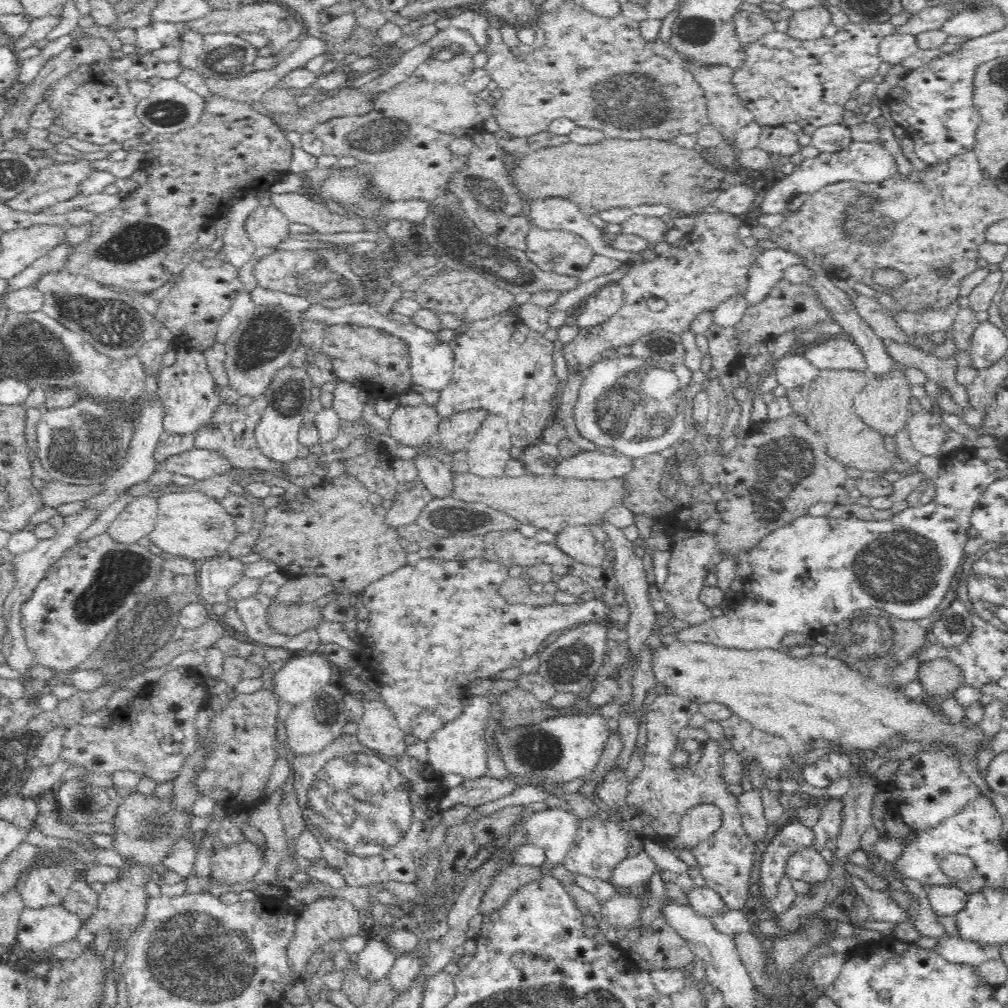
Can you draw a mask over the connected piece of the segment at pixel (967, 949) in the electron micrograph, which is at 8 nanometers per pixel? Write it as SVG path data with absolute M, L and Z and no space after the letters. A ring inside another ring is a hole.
M958 936L938 940L935 950L946 960L956 964L973 965L977 967L988 960L1000 959L999 946L984 946L963 940Z

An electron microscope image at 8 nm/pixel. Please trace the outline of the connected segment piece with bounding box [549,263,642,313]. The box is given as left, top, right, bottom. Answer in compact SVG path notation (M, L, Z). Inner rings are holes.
M629 263L627 268L622 268L622 270L618 270L618 272L612 272L612 274L604 274L602 276L598 276L598 278L592 278L592 280L588 280L588 282L578 285L577 288L563 292L557 302L549 308L550 312L554 313L560 310L569 310L578 306L578 304L584 302L586 297L591 296L598 289L611 282L616 282L624 278L628 269L630 270L632 265L637 264L642 263Z

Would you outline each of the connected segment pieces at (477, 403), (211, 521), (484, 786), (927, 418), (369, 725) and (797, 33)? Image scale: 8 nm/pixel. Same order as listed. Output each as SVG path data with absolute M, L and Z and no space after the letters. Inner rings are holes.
M508 312L474 323L464 323L448 313L436 314L445 328L457 332L448 342L454 351L454 370L434 405L436 414L445 419L482 408L507 418L513 446L524 449L536 445L542 431L553 421L551 400L558 388L552 360L554 343Z
M200 491L164 493L157 499L157 521L148 538L164 555L186 557L199 563L213 556L226 555L232 541L238 536L220 501Z
M485 775L476 780L464 780L454 793L448 792L442 795L439 807L445 811L455 807L458 803L476 809L511 794L512 788L513 781L510 778L496 780Z
M920 409L918 413L909 416L907 420L908 433L912 441L913 450L920 455L932 456L940 452L942 444L946 442L948 433L944 431L944 422L941 420L939 410L934 413L924 412Z
M380 700L363 701L363 718L358 724L358 741L375 754L388 758L406 756L406 735L396 723L394 713Z
M826 4L793 11L787 32L800 40L820 38L822 30L830 24L831 16Z

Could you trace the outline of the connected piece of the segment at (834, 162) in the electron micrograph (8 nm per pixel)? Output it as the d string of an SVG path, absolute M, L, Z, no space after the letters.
M852 141L846 148L842 148L838 152L821 152L813 158L802 159L790 176L785 176L786 178L782 178L773 188L760 196L757 205L763 214L768 215L794 212L808 200L810 194L818 192L820 188L824 188L828 184L838 181L882 183L896 174L898 174L896 159L878 141Z

